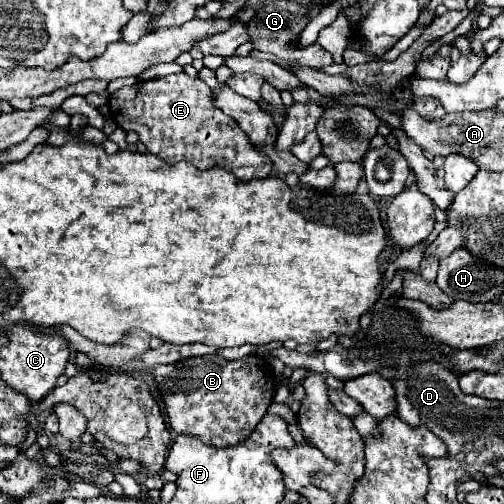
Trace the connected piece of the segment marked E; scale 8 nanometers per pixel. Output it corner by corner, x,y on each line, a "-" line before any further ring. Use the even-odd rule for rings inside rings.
186,73
150,79
138,85
138,89
136,85
124,87
112,93
108,105
112,119
124,131
136,131
146,149
168,165
186,159
198,169
222,167
242,181
272,175
270,159
252,147
234,119
212,105
212,95
204,81
192,79

